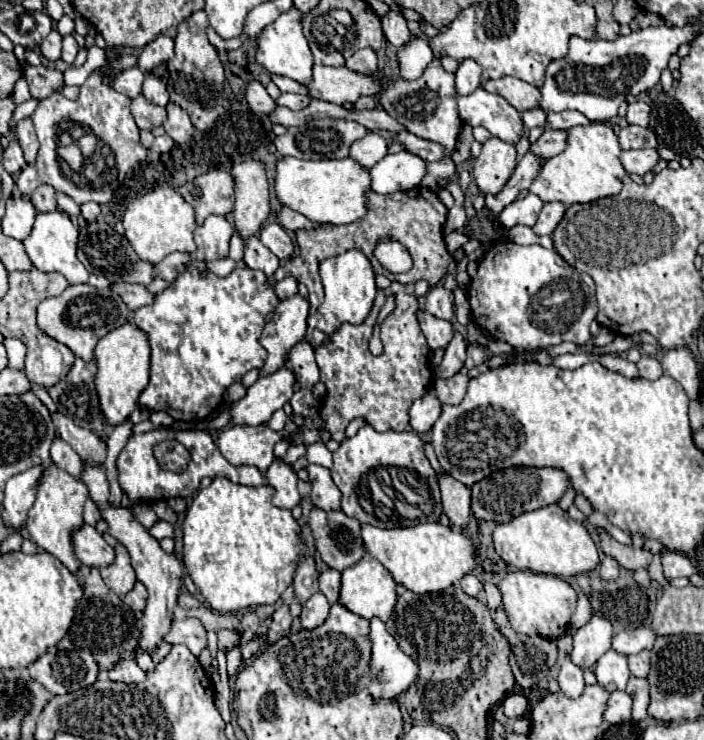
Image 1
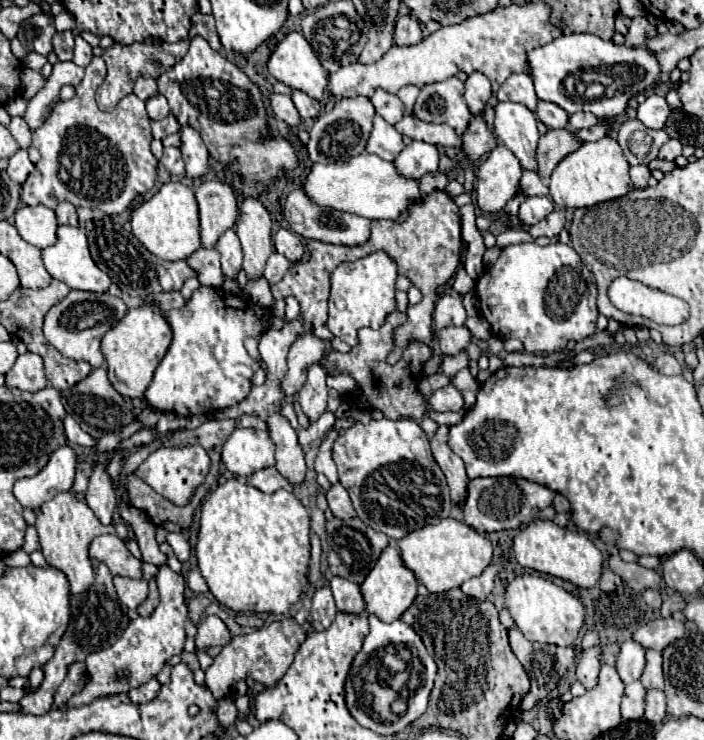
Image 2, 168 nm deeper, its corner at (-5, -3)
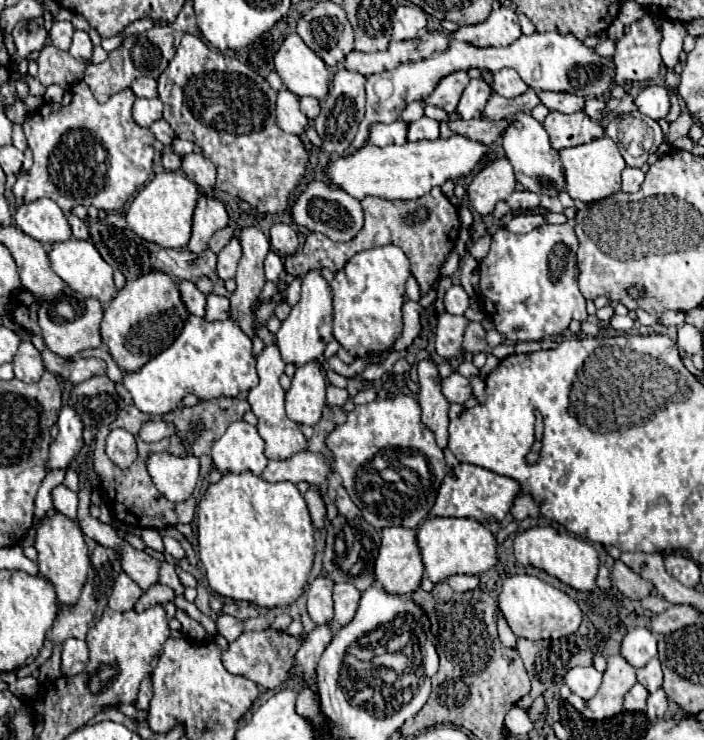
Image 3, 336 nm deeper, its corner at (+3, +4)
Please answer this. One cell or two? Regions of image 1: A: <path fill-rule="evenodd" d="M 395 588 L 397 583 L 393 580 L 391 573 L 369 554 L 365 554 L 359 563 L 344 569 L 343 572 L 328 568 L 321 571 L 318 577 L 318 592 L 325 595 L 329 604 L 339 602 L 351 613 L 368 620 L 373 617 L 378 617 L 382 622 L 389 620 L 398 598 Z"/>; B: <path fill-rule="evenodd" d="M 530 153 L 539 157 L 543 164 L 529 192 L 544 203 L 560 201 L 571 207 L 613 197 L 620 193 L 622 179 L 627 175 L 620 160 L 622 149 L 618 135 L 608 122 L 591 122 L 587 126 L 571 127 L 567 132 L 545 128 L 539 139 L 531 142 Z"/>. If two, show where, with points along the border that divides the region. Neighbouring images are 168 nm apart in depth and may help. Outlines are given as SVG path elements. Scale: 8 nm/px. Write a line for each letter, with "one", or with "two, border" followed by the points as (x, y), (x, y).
A: two, border (341, 572), (339, 587), (338, 601)
B: two, border (566, 132), (564, 148), (543, 163)

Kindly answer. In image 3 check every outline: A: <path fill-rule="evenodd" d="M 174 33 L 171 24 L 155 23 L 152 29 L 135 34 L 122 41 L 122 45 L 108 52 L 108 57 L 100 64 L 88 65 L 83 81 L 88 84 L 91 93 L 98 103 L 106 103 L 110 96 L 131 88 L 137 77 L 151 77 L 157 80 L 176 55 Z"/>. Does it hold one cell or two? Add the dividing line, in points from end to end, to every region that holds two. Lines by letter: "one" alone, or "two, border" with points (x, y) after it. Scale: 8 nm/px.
A: one

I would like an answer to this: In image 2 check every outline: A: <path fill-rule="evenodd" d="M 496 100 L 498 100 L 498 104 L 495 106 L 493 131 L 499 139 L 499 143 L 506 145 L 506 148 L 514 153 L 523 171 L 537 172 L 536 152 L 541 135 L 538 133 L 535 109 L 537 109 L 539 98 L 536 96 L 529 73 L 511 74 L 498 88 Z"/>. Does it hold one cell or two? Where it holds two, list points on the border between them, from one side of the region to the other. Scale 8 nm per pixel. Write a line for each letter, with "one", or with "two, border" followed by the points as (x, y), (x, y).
A: two, border (498, 103), (506, 100), (514, 101), (527, 107), (534, 113)

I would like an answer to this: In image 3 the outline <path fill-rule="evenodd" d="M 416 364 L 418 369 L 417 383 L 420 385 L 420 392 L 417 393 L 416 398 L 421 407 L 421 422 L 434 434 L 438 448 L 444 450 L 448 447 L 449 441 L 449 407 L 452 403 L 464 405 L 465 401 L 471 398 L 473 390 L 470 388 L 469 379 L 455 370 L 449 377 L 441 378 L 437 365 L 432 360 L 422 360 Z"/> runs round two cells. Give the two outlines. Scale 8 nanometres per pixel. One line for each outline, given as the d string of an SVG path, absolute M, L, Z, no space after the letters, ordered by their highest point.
M422 360L417 364L420 392L416 398L421 407L421 422L432 431L440 449L446 449L449 441L450 403L441 392L441 377L437 365L432 360Z
M455 370L449 377L441 378L441 392L450 404L464 405L471 398L472 388L469 379L460 375Z

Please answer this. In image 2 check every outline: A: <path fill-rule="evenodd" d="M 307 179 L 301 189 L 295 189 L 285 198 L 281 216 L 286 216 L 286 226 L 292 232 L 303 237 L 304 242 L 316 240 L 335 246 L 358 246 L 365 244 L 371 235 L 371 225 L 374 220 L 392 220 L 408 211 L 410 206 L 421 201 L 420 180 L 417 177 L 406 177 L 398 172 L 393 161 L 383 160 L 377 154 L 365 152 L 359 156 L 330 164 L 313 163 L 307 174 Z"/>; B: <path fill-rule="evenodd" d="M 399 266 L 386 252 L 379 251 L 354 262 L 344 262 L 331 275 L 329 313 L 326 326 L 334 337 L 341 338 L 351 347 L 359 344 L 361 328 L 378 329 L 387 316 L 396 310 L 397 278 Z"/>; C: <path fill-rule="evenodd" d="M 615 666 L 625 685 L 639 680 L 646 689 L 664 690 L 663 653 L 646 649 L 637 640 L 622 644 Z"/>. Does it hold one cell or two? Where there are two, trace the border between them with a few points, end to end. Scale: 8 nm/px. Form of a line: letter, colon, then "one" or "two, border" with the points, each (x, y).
A: two, border (302, 187), (305, 193), (319, 205), (326, 205), (355, 213), (367, 217), (371, 221)
B: one
C: two, border (647, 649), (645, 651), (645, 666), (639, 679)

